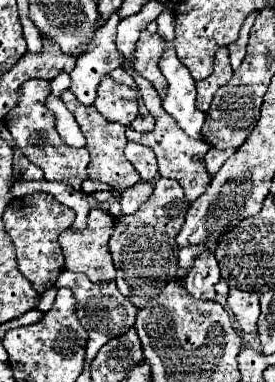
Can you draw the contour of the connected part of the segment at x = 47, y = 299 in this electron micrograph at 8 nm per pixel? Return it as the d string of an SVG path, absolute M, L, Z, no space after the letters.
M49 287L43 295L41 295L41 299L39 299L39 303L37 303L37 307L35 309L39 309L39 311L49 311L49 307L53 305L53 301L55 301L55 295L57 295L57 287Z

